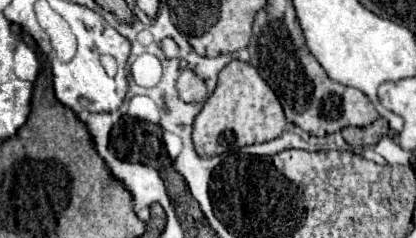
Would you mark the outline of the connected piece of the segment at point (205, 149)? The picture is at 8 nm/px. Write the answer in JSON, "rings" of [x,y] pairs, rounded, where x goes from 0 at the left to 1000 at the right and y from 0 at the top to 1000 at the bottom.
{"rings":[[[558,252],[524,319],[524,361],[514,395],[495,420],[490,454],[466,504],[466,613],[486,664],[534,647],[558,622],[591,605],[644,597],[678,563],[688,529],[678,437],[668,429],[659,378],[635,345],[635,328],[582,252]]]}

